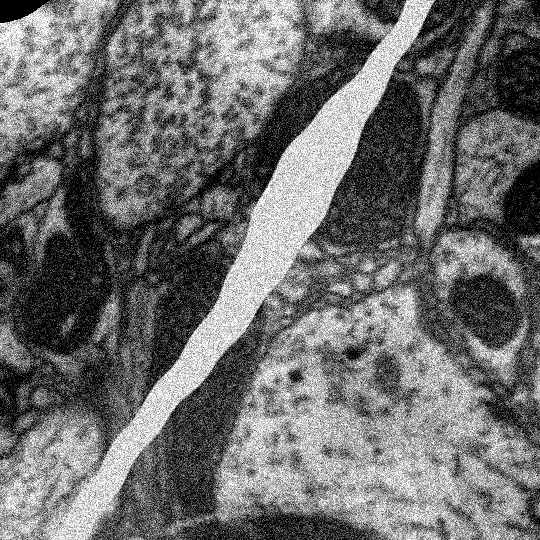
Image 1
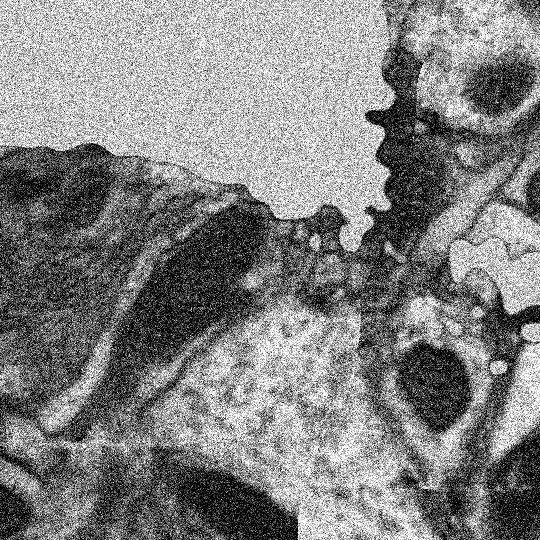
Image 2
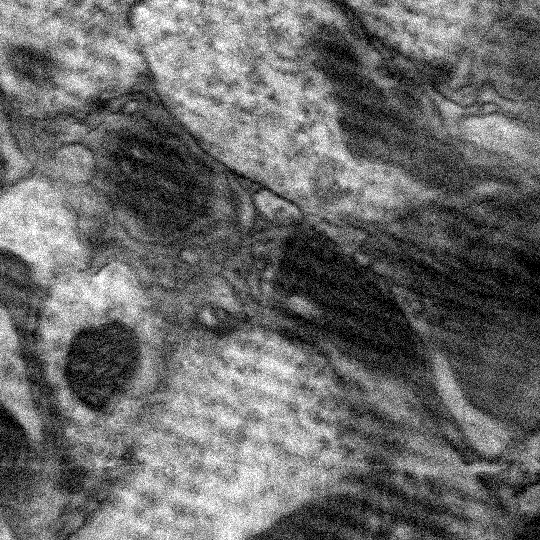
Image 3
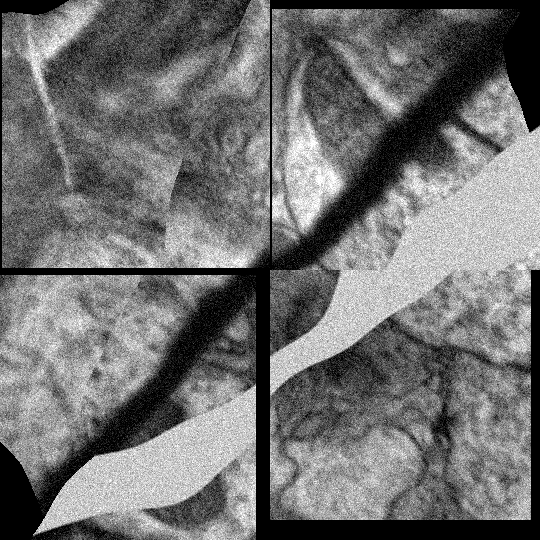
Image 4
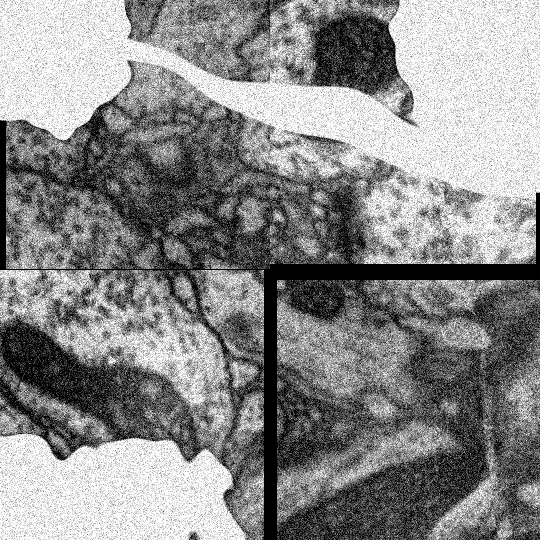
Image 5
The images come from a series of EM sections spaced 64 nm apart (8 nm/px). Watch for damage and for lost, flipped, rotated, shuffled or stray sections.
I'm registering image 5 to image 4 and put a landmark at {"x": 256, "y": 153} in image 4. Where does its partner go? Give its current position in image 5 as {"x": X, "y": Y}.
{"x": 259, "y": 416}

